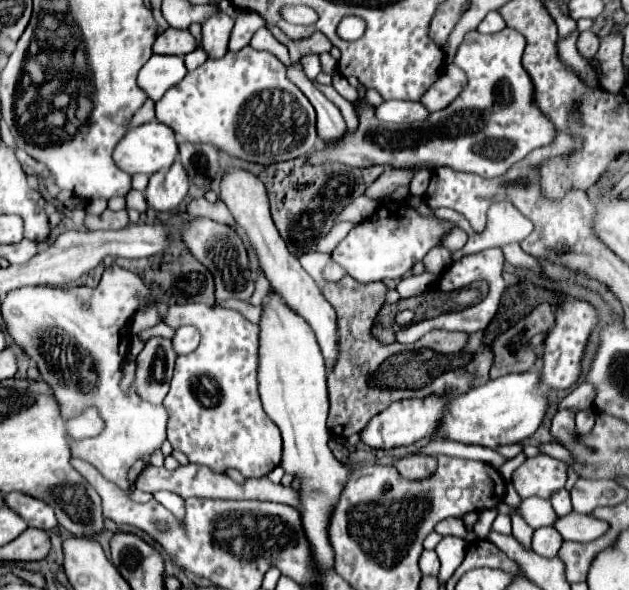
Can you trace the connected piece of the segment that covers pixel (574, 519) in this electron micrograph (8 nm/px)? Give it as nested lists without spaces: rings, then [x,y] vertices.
[[[568,513],[564,517],[558,517],[552,525],[560,535],[562,539],[570,539],[570,541],[594,541],[598,539],[600,535],[606,533],[608,525],[600,519],[594,519],[592,515],[582,515],[582,513]]]

